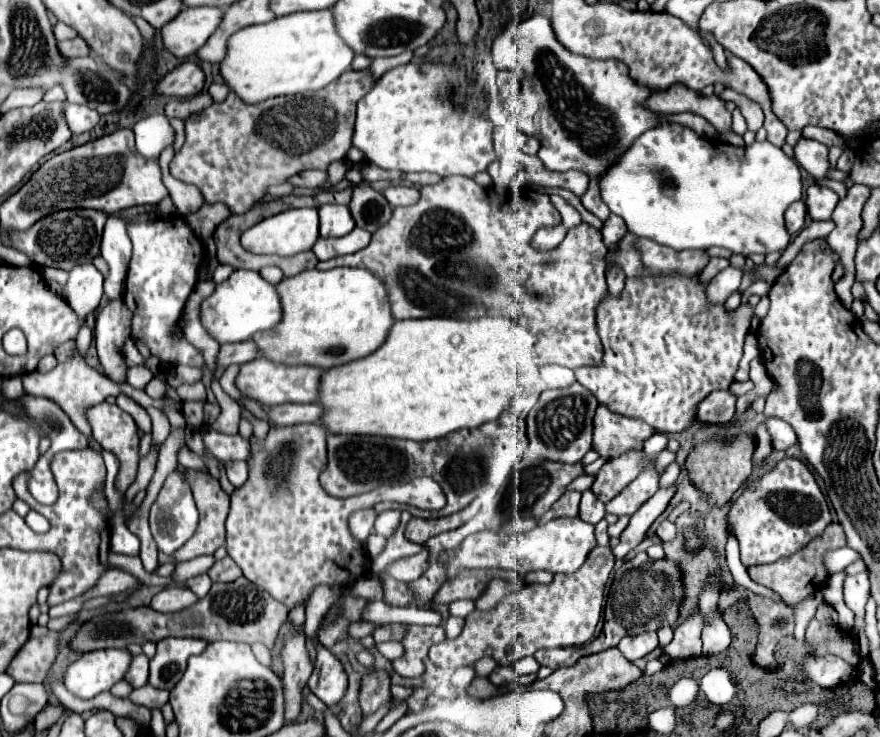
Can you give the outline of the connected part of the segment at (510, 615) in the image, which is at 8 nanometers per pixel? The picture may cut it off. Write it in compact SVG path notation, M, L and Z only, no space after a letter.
M596 546L584 566L572 576L556 574L550 584L526 584L518 592L508 594L492 610L474 610L466 616L466 626L458 638L444 640L430 648L430 662L440 668L460 668L472 666L484 656L492 656L498 664L510 666L540 648L588 644L602 614L604 586L612 566L612 550Z

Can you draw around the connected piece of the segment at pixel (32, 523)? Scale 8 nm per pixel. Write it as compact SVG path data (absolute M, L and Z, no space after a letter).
M30 510L30 512L26 514L26 524L28 524L34 532L46 532L46 530L50 528L48 520L46 520L42 514L34 512L34 510Z

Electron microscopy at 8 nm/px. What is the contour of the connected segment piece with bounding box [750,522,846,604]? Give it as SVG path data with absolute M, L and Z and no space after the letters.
M832 522L822 536L818 536L816 540L812 540L808 546L804 546L800 552L796 552L794 556L790 558L782 558L778 560L776 564L766 564L766 566L756 566L756 568L750 568L750 578L758 584L764 584L768 586L770 590L778 592L784 602L788 604L796 604L800 600L804 600L806 596L814 594L822 584L824 580L830 576L826 566L824 566L824 554L834 550L834 548L844 548L846 546L846 536L844 536L844 530L840 528L838 522Z

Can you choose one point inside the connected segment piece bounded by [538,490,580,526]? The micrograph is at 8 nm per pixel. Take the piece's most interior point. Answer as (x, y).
(568, 504)

